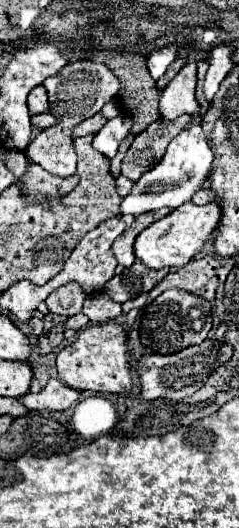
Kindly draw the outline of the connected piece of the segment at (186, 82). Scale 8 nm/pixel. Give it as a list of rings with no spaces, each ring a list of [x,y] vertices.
[[[191,60],[169,82],[169,86],[161,90],[159,98],[161,118],[175,120],[181,114],[197,114],[201,106],[195,98],[195,88],[197,88],[197,62]]]

